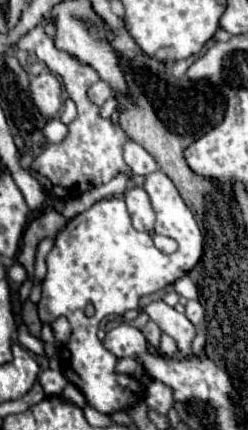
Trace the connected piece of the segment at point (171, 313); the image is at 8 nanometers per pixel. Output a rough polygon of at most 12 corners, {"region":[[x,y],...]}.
{"region":[[163,300],[143,308],[183,356],[191,356],[195,326]]}

